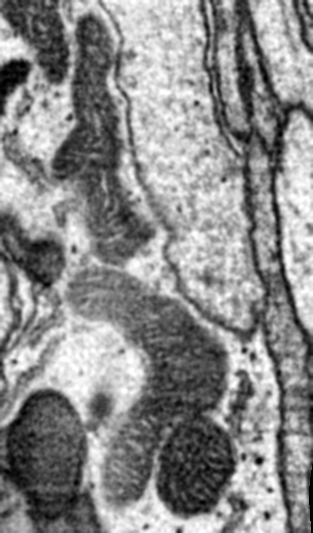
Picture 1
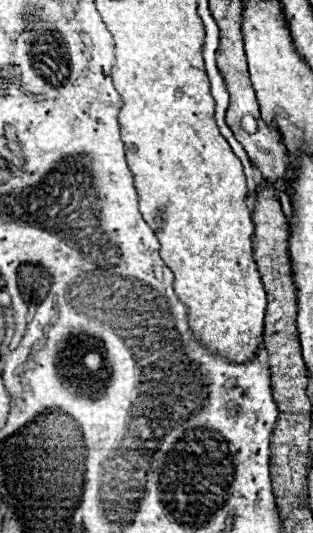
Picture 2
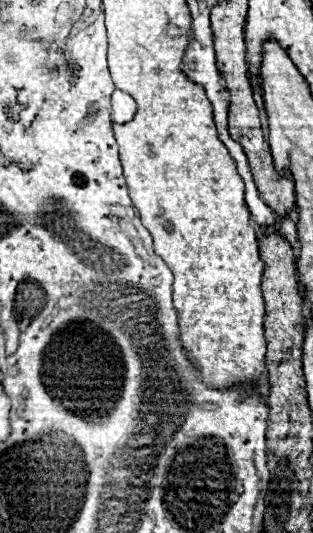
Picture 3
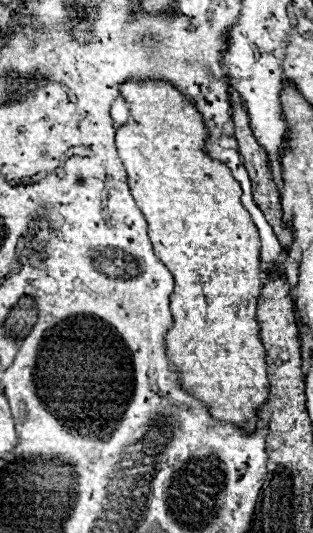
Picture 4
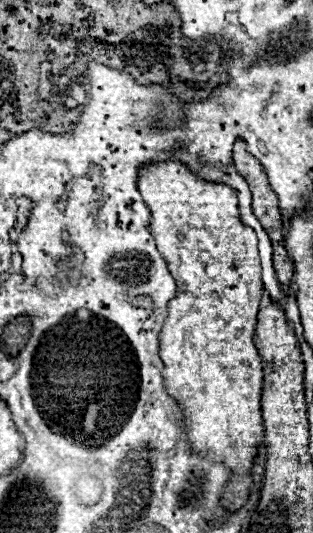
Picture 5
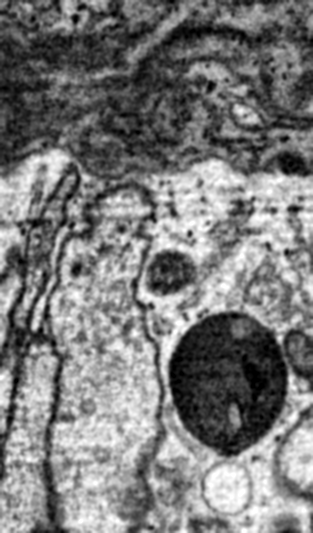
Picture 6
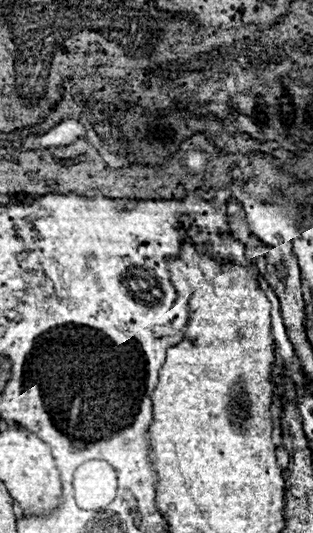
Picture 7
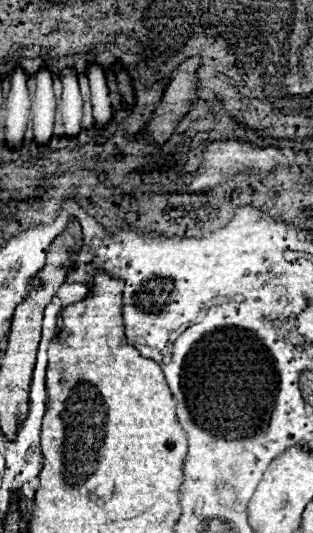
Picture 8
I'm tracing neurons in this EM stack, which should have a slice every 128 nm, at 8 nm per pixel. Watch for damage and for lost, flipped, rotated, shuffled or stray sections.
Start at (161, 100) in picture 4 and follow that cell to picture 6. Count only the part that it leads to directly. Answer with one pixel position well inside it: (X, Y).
(108, 394)

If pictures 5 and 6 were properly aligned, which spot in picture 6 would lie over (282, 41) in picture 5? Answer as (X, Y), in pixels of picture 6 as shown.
(30, 41)

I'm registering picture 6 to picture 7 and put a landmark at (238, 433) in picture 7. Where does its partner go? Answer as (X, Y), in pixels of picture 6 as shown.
(83, 437)

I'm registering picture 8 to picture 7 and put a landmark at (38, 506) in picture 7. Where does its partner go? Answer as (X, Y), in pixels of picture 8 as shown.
(283, 510)

